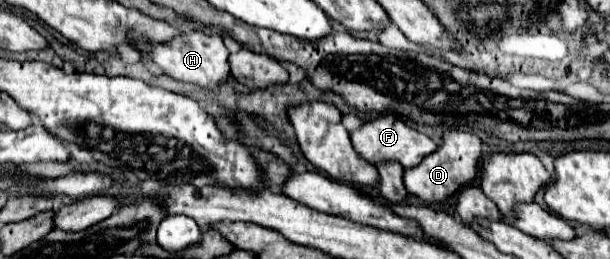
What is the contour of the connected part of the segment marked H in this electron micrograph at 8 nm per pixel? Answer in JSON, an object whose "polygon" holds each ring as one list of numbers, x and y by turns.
{"polygon":[[127,31,127,41,131,47,135,47,143,61,151,61,155,65,159,65,169,77,179,79,179,81,187,81,187,83,197,83,201,87,215,87,219,83,223,83,229,75,229,51,223,45,223,39,219,35,209,35,203,31,191,31,191,33,181,33,177,37,173,37,171,41,147,41,145,37,139,37,135,31]]}

